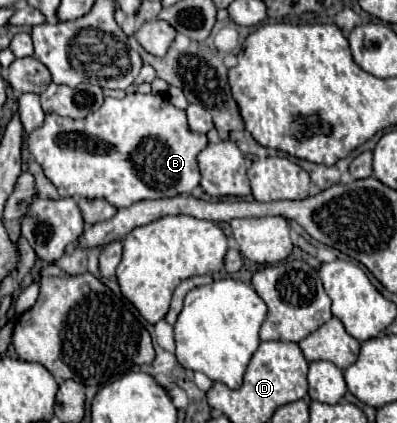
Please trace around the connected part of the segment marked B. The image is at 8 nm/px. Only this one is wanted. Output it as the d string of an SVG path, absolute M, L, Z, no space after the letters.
M127 94L125 98L105 98L105 104L83 120L63 118L59 114L45 114L43 126L27 136L27 148L45 176L55 184L59 196L105 198L117 208L127 208L145 198L167 198L191 192L199 186L197 154L207 146L207 136L191 132L185 110L175 108L161 94Z

